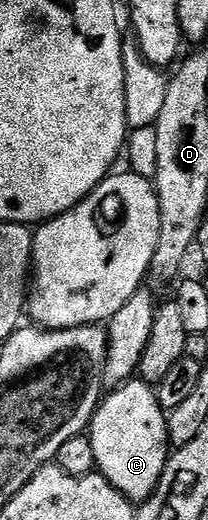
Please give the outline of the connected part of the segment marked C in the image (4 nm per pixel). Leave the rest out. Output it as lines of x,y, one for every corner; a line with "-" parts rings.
132,379
110,392
100,401
95,417
89,426
89,436
93,443
95,468
102,473
103,478
109,482
121,495
125,495
132,503
147,501
159,486
161,475
167,466
169,456
169,442
167,439
167,413
159,406
155,389
142,379

